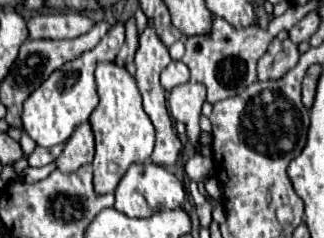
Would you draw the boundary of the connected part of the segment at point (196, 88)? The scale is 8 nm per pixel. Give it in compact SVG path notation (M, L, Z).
M191 82L175 86L167 98L169 114L177 122L183 122L187 126L187 136L195 144L197 152L211 156L211 150L207 150L207 146L199 146L199 142L197 142L199 132L201 132L199 116L201 116L201 104L203 102L205 102L205 86L203 84L191 84Z

